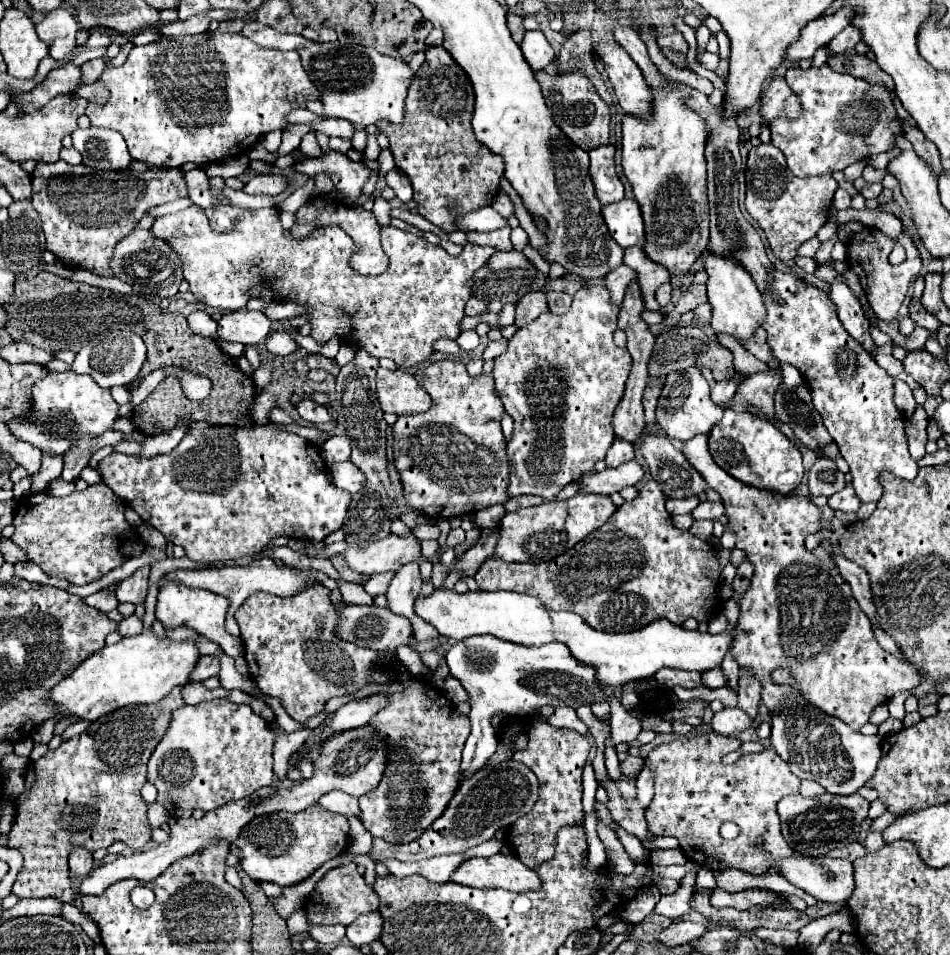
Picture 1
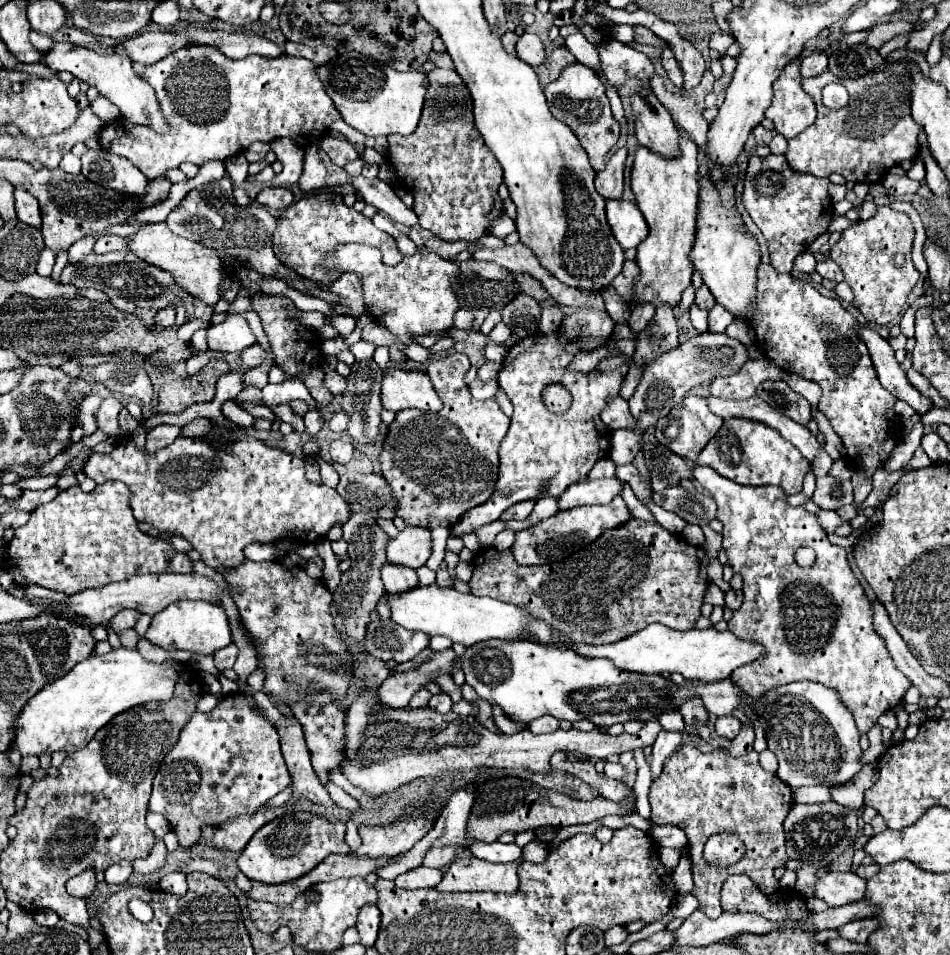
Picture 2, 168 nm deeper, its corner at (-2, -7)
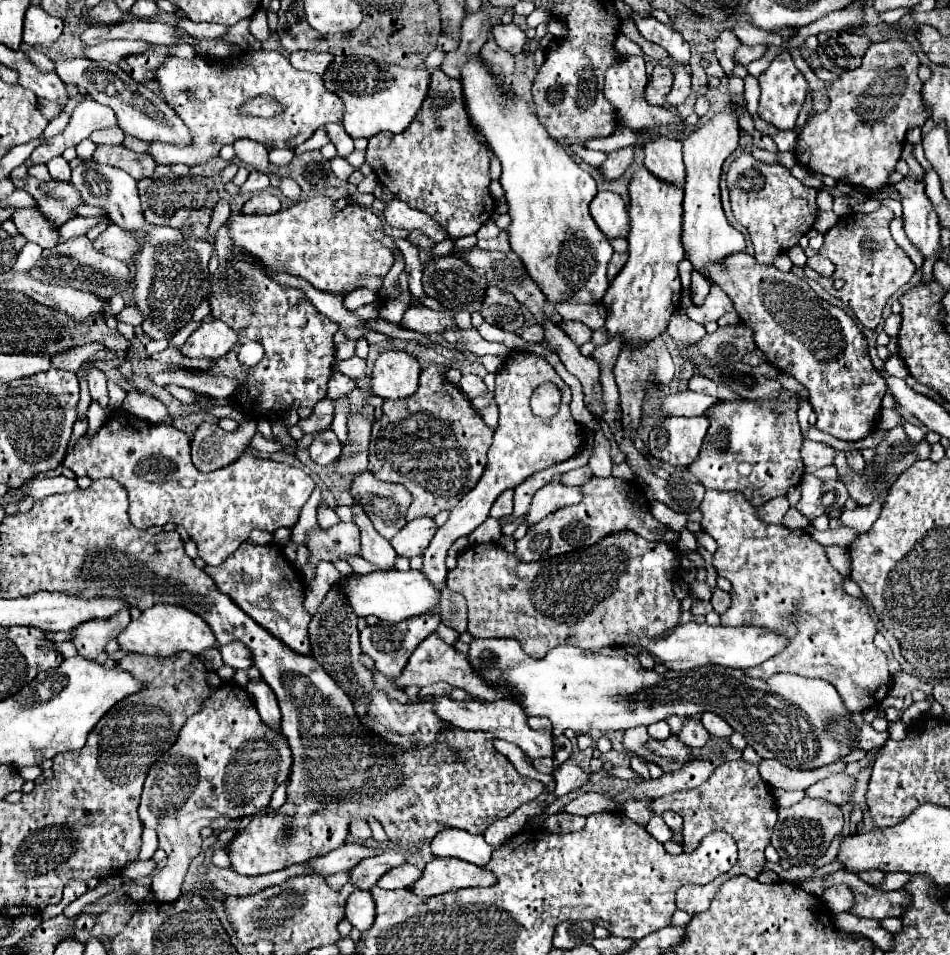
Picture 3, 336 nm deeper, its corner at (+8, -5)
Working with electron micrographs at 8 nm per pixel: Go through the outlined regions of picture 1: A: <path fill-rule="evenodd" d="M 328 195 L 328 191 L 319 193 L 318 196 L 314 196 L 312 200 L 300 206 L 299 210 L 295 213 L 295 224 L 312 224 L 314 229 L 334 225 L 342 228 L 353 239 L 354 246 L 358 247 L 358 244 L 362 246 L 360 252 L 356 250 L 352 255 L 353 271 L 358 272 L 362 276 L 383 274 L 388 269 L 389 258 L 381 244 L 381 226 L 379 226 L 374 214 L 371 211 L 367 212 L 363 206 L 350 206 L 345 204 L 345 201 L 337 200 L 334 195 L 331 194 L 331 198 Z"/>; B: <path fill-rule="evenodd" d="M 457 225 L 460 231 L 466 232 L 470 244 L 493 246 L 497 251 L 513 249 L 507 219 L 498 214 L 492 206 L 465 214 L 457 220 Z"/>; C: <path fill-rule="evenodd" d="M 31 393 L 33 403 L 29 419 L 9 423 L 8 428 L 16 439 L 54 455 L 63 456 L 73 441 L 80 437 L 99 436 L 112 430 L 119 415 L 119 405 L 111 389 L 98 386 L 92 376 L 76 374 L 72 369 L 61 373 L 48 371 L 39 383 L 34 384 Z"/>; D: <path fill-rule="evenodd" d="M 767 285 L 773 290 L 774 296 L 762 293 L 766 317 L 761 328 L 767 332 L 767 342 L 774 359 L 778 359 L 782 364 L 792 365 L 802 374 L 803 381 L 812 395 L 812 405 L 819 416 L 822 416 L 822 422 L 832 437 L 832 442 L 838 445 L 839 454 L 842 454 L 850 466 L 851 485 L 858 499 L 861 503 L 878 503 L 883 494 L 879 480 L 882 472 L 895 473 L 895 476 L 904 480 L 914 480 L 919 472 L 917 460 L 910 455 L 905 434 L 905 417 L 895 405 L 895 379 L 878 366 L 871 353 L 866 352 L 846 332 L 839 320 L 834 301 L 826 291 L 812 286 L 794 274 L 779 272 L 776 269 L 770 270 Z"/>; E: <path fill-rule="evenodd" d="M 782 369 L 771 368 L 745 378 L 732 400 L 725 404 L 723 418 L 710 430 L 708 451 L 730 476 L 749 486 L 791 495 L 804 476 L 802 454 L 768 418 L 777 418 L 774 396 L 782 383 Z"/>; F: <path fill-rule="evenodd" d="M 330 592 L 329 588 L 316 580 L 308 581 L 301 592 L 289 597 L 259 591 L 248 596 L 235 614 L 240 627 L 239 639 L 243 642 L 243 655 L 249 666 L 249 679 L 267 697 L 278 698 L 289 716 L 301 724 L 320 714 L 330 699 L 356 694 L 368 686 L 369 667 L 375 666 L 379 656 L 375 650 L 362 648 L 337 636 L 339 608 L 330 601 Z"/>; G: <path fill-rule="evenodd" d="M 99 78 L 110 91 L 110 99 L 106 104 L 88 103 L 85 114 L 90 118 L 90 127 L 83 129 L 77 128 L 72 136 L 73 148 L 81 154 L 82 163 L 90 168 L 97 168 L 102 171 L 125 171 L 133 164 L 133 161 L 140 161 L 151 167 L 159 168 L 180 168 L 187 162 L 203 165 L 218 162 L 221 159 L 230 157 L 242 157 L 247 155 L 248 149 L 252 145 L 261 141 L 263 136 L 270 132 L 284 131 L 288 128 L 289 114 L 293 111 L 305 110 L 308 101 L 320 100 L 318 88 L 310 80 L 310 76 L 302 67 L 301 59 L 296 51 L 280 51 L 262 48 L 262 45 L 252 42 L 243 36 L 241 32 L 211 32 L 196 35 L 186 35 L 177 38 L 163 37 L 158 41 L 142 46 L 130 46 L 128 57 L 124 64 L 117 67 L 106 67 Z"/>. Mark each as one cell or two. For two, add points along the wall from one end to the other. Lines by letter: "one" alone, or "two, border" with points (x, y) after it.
A: one
B: two, border (507, 225), (492, 231), (470, 230), (466, 232)
C: one
D: one
E: two, border (725, 409), (748, 411), (767, 420)
F: one
G: two, border (90, 126), (114, 129), (126, 144), (129, 155), (133, 160)

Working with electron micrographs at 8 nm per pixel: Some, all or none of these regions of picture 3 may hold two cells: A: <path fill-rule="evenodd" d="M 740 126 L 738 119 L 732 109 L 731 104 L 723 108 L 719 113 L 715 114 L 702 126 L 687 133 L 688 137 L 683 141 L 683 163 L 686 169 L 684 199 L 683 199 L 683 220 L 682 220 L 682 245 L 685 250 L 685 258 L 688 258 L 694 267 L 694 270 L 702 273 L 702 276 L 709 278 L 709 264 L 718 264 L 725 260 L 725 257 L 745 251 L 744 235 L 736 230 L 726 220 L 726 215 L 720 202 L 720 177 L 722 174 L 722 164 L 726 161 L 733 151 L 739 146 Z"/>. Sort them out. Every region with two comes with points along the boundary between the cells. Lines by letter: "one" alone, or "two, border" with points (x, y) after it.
A: one

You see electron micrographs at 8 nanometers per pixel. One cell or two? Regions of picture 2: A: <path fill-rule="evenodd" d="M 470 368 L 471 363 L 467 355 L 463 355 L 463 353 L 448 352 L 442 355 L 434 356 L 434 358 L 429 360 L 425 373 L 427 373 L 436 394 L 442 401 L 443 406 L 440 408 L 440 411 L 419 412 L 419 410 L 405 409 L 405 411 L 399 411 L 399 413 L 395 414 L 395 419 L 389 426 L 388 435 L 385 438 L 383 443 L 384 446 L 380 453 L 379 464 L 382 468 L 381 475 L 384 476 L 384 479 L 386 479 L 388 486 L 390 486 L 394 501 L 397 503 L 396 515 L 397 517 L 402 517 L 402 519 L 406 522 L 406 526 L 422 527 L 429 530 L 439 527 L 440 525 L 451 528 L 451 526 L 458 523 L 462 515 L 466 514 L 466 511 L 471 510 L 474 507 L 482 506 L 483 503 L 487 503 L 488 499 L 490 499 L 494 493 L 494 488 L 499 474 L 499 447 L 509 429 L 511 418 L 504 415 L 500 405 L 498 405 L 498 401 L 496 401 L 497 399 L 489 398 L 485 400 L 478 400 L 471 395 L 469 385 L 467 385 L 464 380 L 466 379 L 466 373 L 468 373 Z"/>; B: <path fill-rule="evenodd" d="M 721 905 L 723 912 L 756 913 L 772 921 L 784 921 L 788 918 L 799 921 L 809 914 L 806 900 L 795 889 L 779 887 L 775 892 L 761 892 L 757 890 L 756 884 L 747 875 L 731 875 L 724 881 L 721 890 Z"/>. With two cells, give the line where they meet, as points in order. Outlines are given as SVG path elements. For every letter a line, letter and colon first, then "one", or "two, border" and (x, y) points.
A: one
B: one

